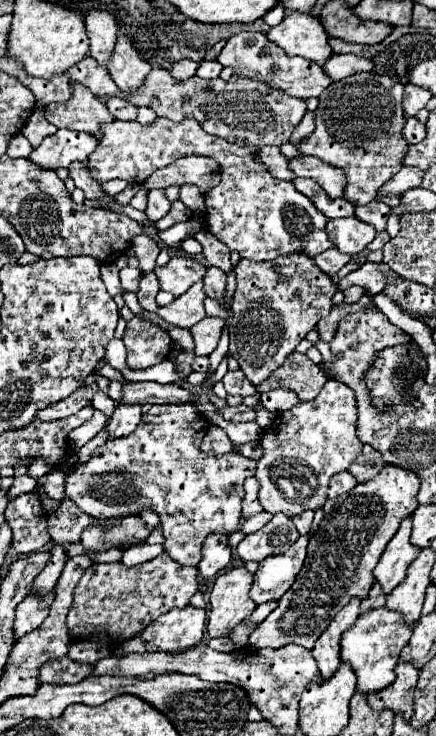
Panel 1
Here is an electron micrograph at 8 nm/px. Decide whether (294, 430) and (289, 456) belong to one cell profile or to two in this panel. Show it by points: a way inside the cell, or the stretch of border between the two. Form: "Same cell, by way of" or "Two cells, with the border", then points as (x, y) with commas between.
Same cell, by way of (292, 442)

